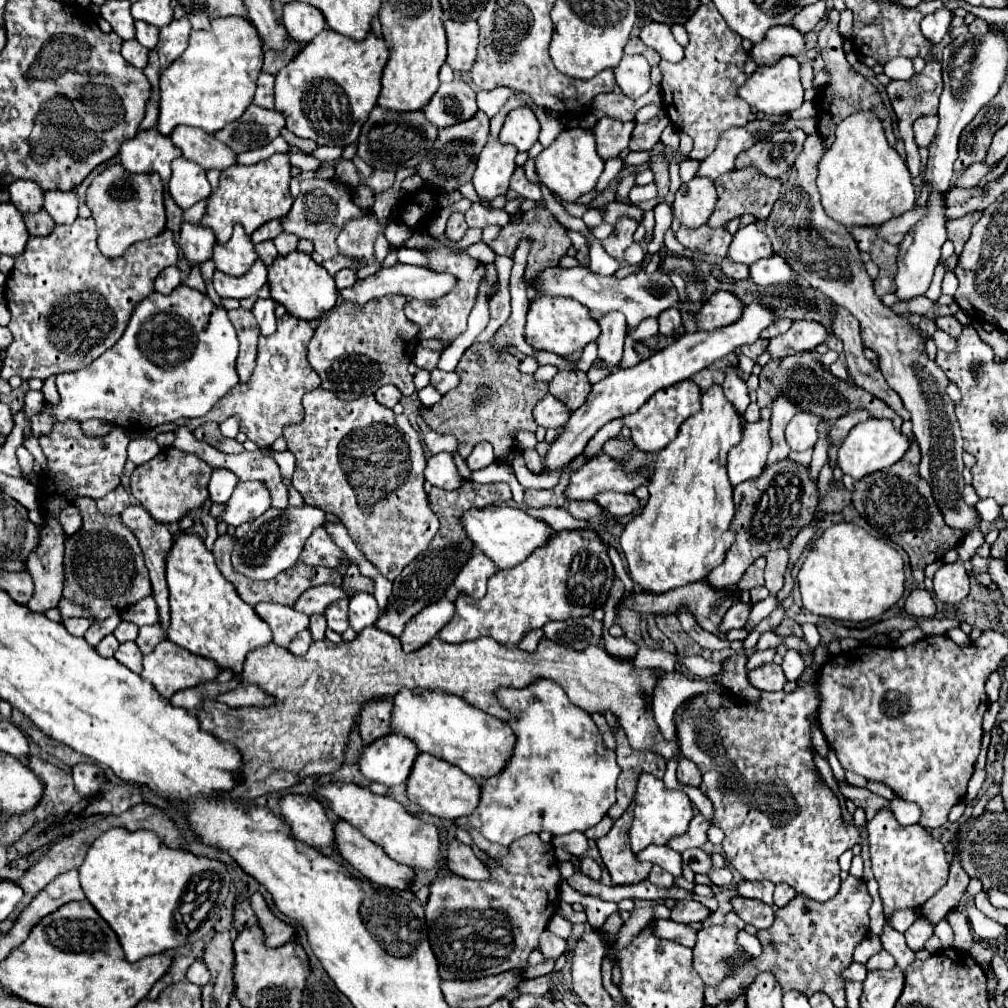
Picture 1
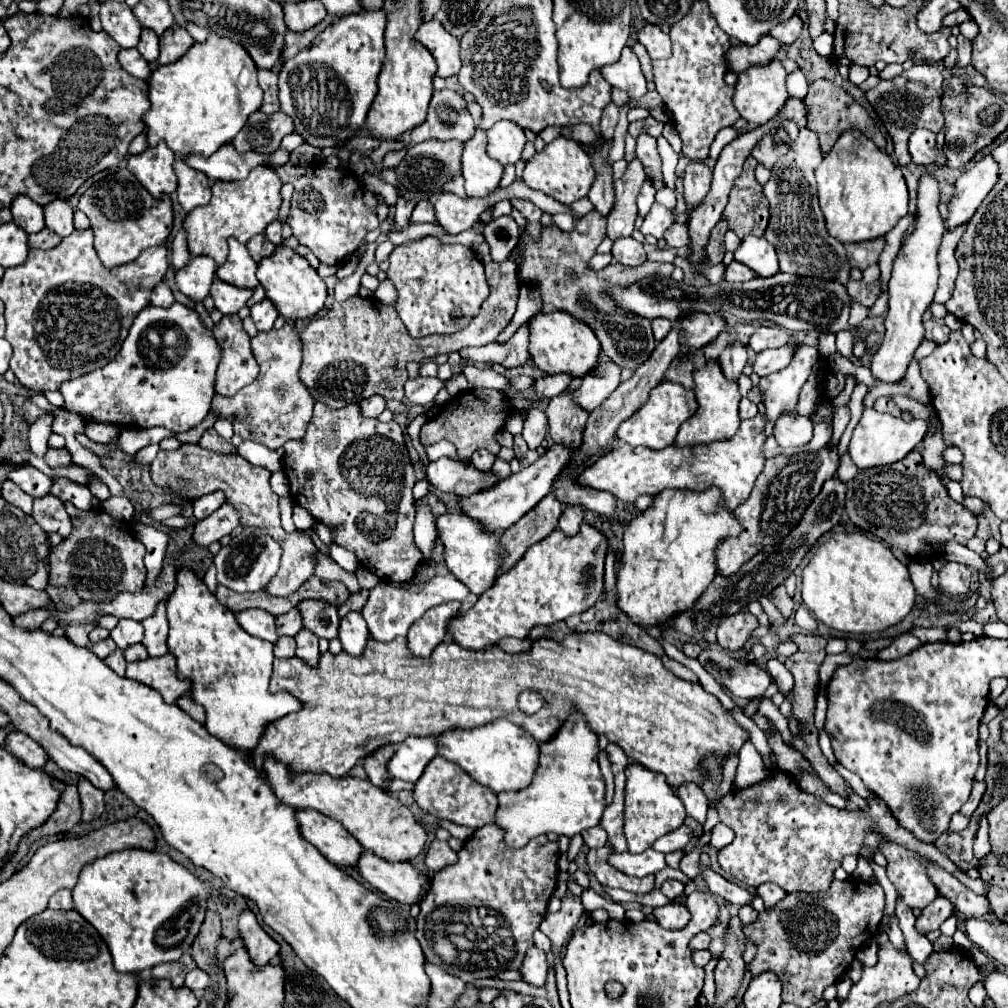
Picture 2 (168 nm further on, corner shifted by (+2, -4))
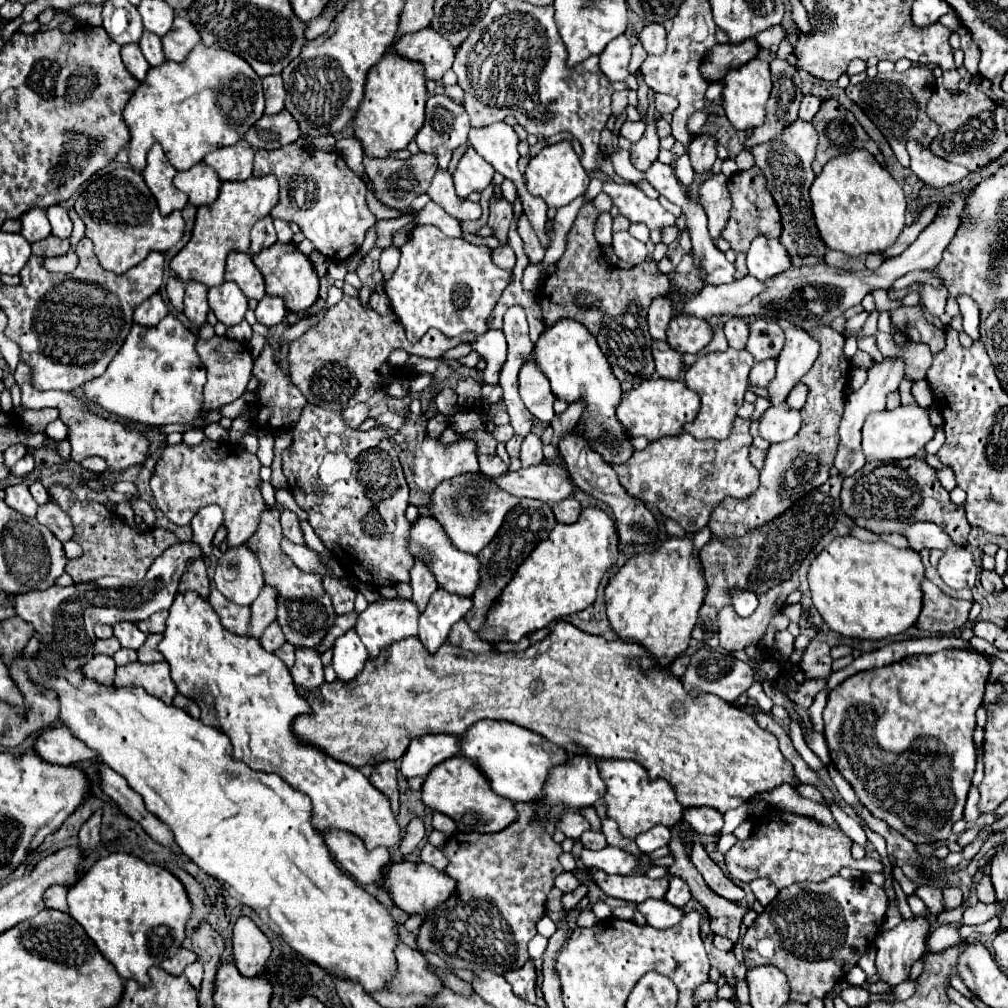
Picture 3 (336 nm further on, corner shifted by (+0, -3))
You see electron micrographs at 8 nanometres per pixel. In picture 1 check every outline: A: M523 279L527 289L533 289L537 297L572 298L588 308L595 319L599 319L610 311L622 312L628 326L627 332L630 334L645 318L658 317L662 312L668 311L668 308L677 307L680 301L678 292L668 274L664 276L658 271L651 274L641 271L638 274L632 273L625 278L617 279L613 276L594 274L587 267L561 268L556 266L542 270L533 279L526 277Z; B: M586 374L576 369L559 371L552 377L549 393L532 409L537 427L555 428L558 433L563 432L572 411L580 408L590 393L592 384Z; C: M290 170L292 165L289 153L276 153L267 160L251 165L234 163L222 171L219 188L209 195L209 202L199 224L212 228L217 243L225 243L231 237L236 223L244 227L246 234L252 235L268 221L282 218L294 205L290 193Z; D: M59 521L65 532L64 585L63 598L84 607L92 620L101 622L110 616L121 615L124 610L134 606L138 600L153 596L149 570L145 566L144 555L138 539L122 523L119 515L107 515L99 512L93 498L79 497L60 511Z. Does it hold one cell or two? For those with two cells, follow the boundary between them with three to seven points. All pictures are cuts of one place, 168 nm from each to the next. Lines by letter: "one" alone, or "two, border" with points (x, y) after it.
A: one
B: two, border (548, 393), (558, 398), (571, 411)
C: one
D: two, border (72, 505), (79, 510), (81, 522), (79, 528), (72, 535), (66, 537)

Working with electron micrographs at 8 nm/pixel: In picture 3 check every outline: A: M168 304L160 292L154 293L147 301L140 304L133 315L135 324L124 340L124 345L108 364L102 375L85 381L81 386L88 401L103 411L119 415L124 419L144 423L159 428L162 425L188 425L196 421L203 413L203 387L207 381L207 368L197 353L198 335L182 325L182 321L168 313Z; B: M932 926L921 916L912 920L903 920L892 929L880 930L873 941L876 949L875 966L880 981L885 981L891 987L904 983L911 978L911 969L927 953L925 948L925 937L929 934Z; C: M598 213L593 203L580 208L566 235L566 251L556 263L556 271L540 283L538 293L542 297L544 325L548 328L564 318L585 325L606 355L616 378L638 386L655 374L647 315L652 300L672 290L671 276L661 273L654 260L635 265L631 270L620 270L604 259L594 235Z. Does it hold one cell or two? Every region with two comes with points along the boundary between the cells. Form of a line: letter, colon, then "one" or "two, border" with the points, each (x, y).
A: two, border (168, 314), (155, 325), (146, 326), (138, 322), (135, 323)
B: one
C: one

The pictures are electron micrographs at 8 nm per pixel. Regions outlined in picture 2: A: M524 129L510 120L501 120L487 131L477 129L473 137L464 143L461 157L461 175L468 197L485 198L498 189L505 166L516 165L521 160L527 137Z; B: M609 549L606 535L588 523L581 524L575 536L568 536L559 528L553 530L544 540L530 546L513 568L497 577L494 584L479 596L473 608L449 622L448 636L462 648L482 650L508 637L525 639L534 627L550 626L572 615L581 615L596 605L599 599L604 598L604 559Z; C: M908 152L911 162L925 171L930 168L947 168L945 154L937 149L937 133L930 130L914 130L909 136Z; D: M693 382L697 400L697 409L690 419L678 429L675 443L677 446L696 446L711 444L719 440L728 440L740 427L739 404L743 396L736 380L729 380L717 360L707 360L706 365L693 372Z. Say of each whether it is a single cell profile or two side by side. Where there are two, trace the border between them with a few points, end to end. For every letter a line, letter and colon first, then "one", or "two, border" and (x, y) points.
A: two, border (486, 131), (485, 151), (504, 166)
B: one
C: one
D: one

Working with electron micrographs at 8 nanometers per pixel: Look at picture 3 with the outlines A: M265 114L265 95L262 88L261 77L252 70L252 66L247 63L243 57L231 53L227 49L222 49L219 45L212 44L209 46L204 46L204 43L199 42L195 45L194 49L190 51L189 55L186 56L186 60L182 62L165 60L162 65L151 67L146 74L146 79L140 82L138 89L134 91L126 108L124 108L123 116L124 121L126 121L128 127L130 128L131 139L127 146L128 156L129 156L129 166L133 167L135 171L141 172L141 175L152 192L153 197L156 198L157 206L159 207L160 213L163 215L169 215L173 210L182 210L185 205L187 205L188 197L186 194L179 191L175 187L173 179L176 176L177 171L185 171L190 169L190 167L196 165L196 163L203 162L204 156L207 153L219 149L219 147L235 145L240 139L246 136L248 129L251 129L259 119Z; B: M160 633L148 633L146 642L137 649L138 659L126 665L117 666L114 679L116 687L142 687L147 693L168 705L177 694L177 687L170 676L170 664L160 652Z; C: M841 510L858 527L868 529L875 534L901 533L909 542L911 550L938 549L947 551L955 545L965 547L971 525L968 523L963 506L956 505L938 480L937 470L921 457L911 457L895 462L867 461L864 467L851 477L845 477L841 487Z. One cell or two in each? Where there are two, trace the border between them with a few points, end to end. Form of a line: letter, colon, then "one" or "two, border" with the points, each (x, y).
A: two, border (177, 170), (165, 156), (157, 142), (147, 152), (146, 164), (141, 172)
B: two, border (137, 660), (141, 662), (164, 660)
C: two, border (900, 532), (914, 521), (927, 520), (934, 522), (944, 529), (956, 544)

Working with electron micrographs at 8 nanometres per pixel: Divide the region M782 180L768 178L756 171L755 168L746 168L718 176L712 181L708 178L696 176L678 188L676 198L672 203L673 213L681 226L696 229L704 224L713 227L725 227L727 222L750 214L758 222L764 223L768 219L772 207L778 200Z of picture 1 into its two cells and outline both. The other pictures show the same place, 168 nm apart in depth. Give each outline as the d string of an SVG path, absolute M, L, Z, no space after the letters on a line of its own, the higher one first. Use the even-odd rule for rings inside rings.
M755 168L734 169L732 172L718 176L713 182L718 195L714 212L708 220L708 225L713 227L725 227L730 220L748 214L757 219L758 222L764 223L776 200L778 200L783 183L780 179L772 179L760 174Z
M696 176L678 188L672 203L673 213L681 226L696 229L708 223L718 200L714 182Z

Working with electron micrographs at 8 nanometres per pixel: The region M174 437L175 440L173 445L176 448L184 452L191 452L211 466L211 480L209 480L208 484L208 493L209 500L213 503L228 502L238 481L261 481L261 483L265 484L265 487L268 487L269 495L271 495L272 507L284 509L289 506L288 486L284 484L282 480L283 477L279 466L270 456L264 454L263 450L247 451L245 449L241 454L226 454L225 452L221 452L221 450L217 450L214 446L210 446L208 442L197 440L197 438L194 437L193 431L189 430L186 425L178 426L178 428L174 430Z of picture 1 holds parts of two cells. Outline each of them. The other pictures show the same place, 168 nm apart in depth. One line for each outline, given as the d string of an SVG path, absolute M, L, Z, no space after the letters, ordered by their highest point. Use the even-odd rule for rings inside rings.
M186 425L178 426L178 428L174 430L174 437L175 440L173 445L176 448L184 452L191 452L195 456L198 456L198 458L201 458L201 460L209 464L211 469L226 468L238 477L238 481L242 482L261 481L261 483L265 484L265 487L268 487L269 495L271 495L272 507L284 509L289 506L288 486L284 484L282 480L283 477L279 466L270 456L264 454L263 450L247 451L245 449L241 454L226 454L225 452L221 452L221 450L217 450L214 446L210 446L208 442L197 440L197 438L194 437L193 431L189 430Z
M226 468L211 469L211 480L208 484L209 500L213 503L228 502L234 492L238 477Z

